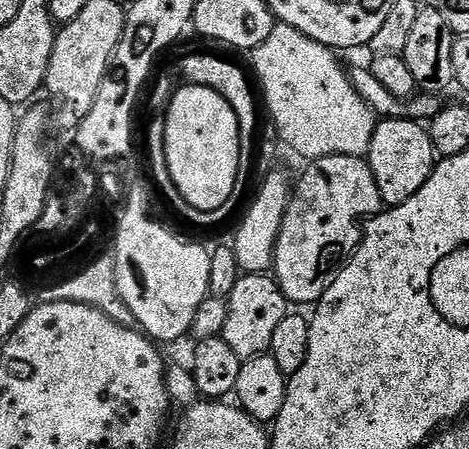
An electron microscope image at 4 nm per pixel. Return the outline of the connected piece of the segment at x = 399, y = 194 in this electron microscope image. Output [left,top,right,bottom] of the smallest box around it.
[367,116,439,207]

